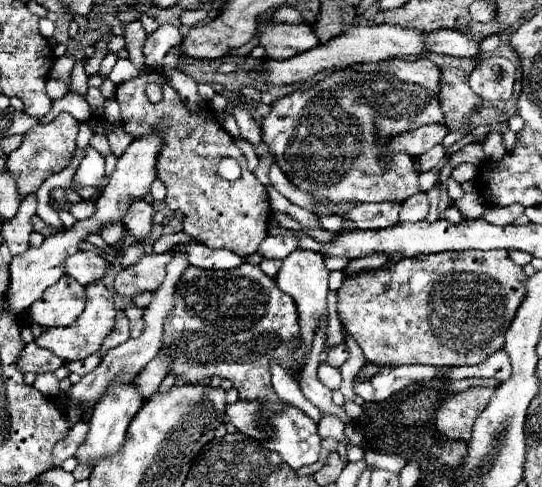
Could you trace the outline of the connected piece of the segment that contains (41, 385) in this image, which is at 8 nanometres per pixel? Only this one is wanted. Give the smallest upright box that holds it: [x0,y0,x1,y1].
[33,373,60,397]

